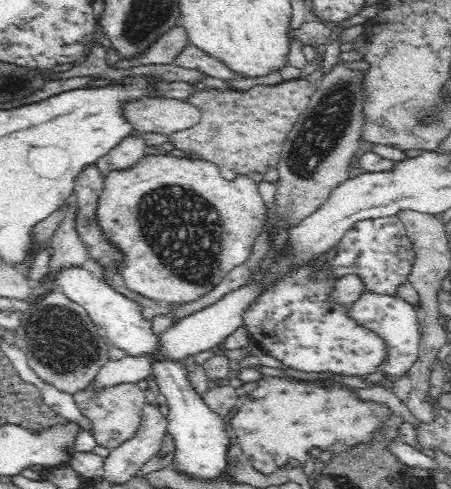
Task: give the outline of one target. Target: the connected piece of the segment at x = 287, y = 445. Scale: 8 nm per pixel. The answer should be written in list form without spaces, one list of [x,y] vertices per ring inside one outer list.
[[[258,371],[256,372],[256,389],[239,400],[236,414],[232,414],[228,424],[224,423],[224,431],[254,467],[260,471],[274,471],[285,467],[291,459],[302,462],[313,447],[322,446],[325,450],[330,450],[331,446],[340,450],[353,448],[358,440],[371,436],[373,430],[389,413],[391,412],[385,405],[374,401],[363,401],[344,387],[318,386],[296,379],[267,376]]]

